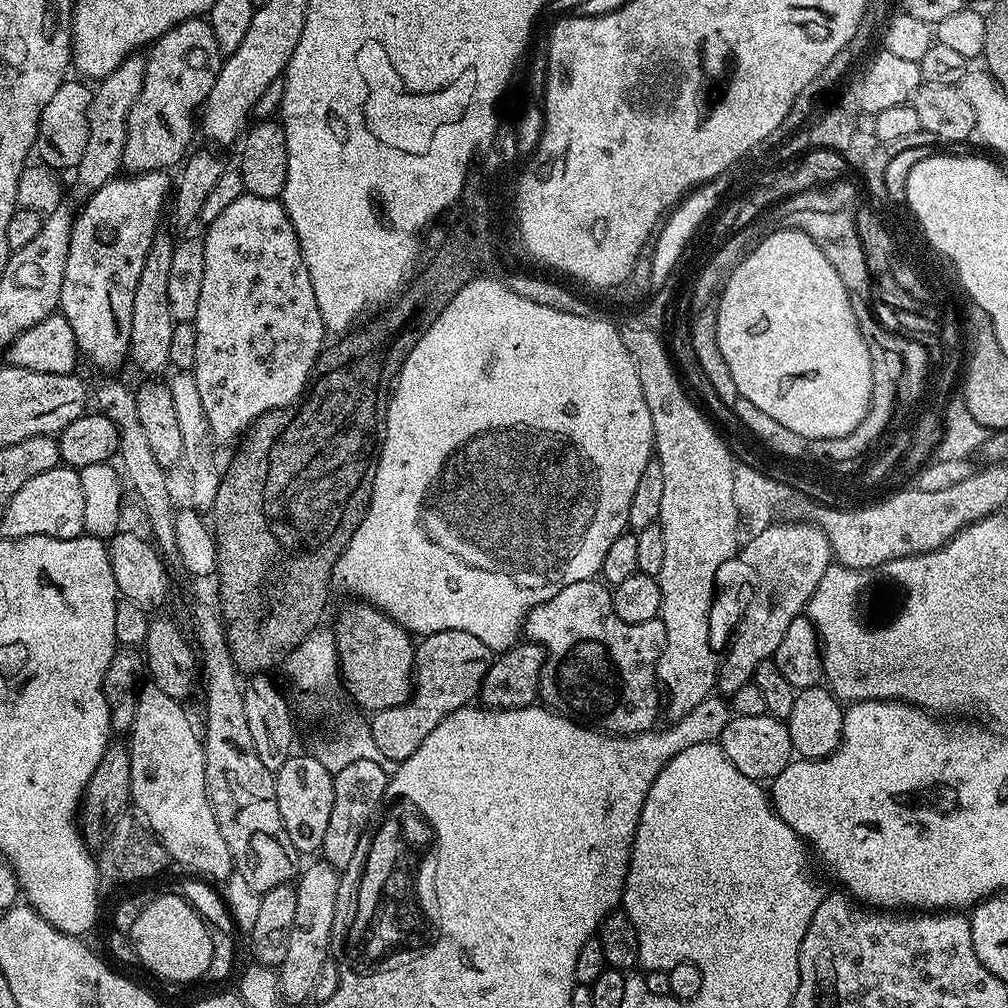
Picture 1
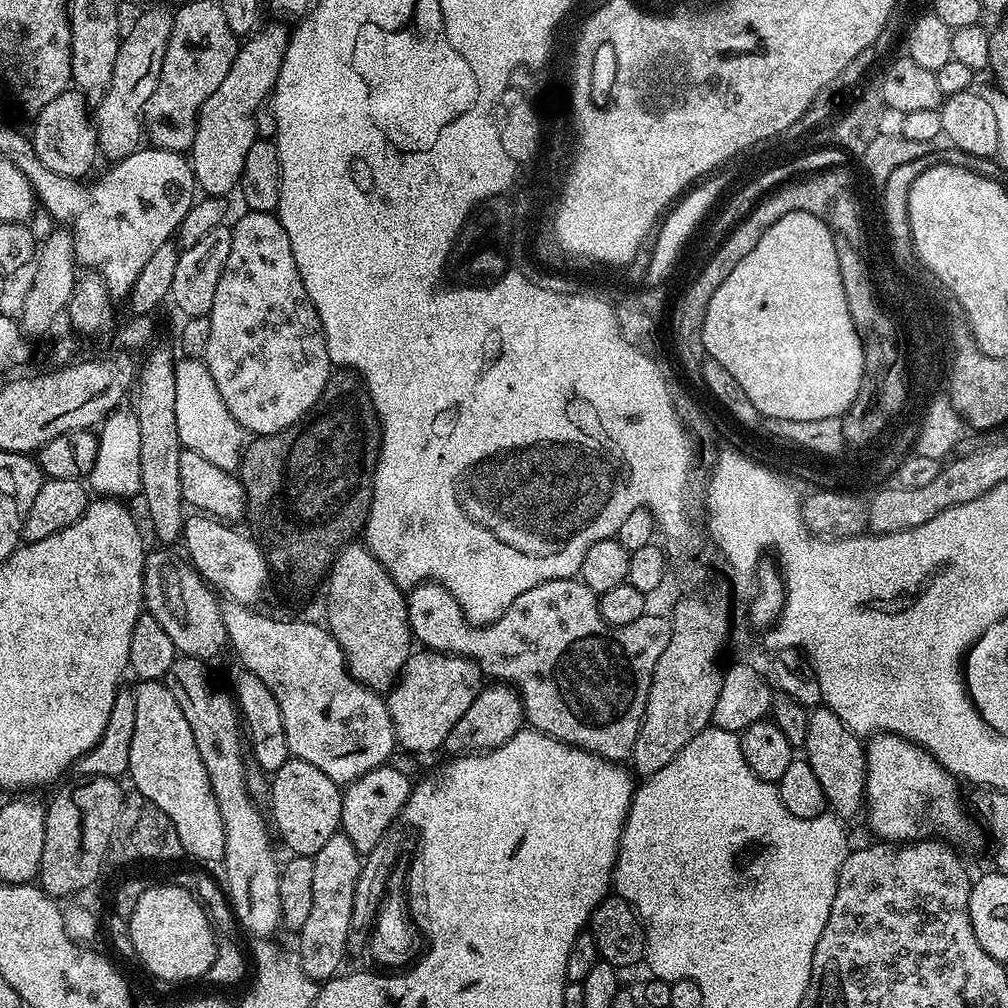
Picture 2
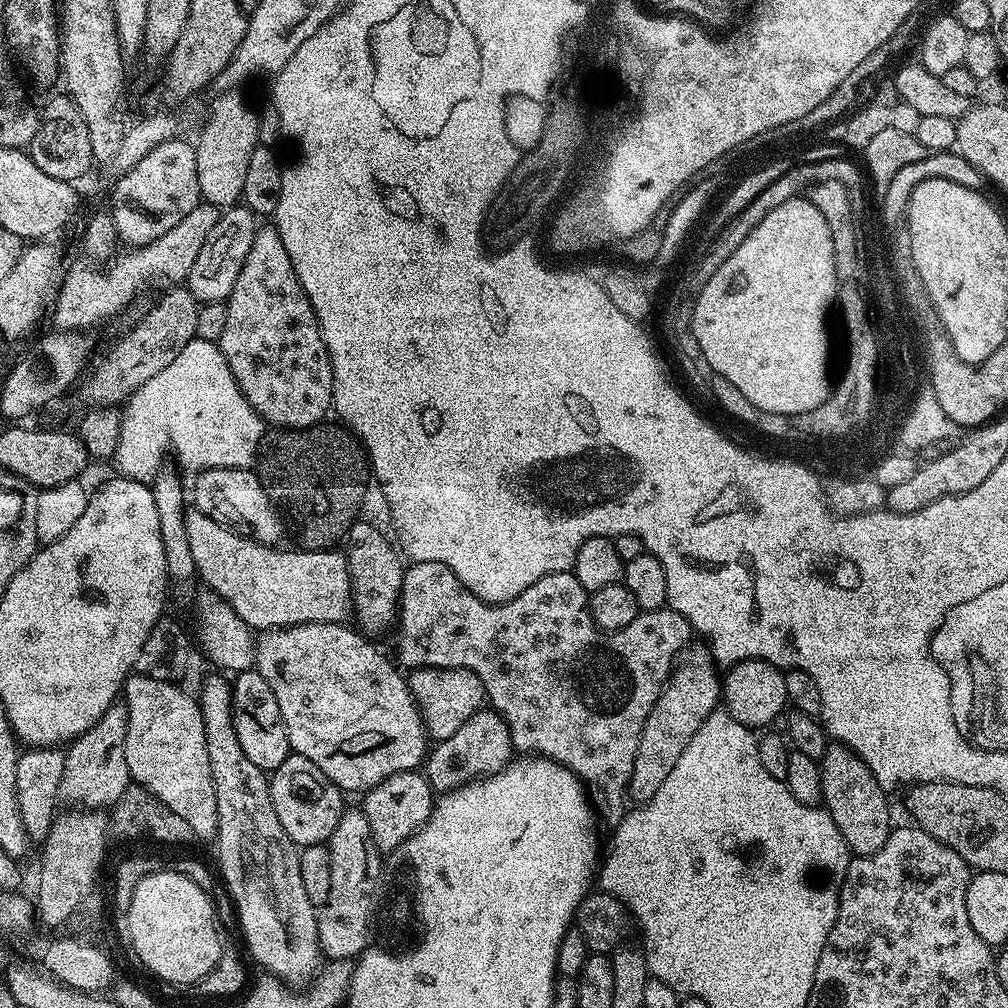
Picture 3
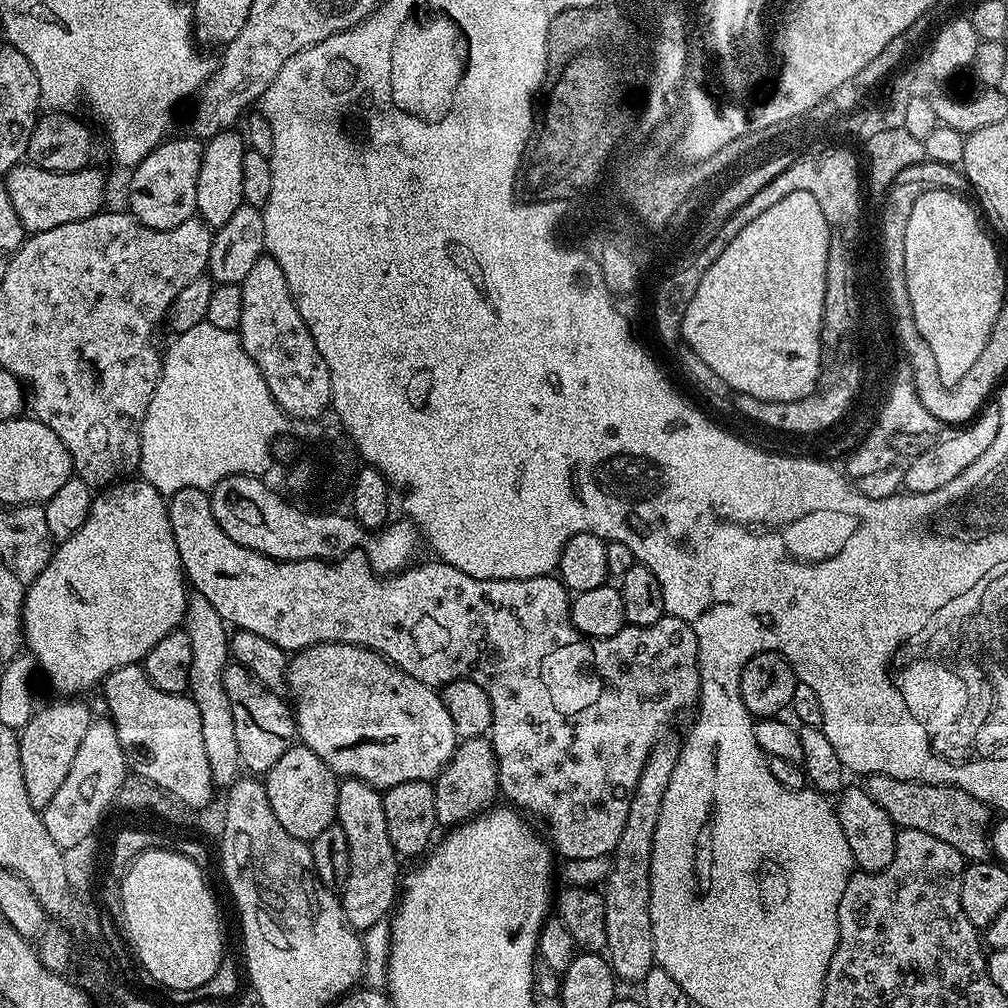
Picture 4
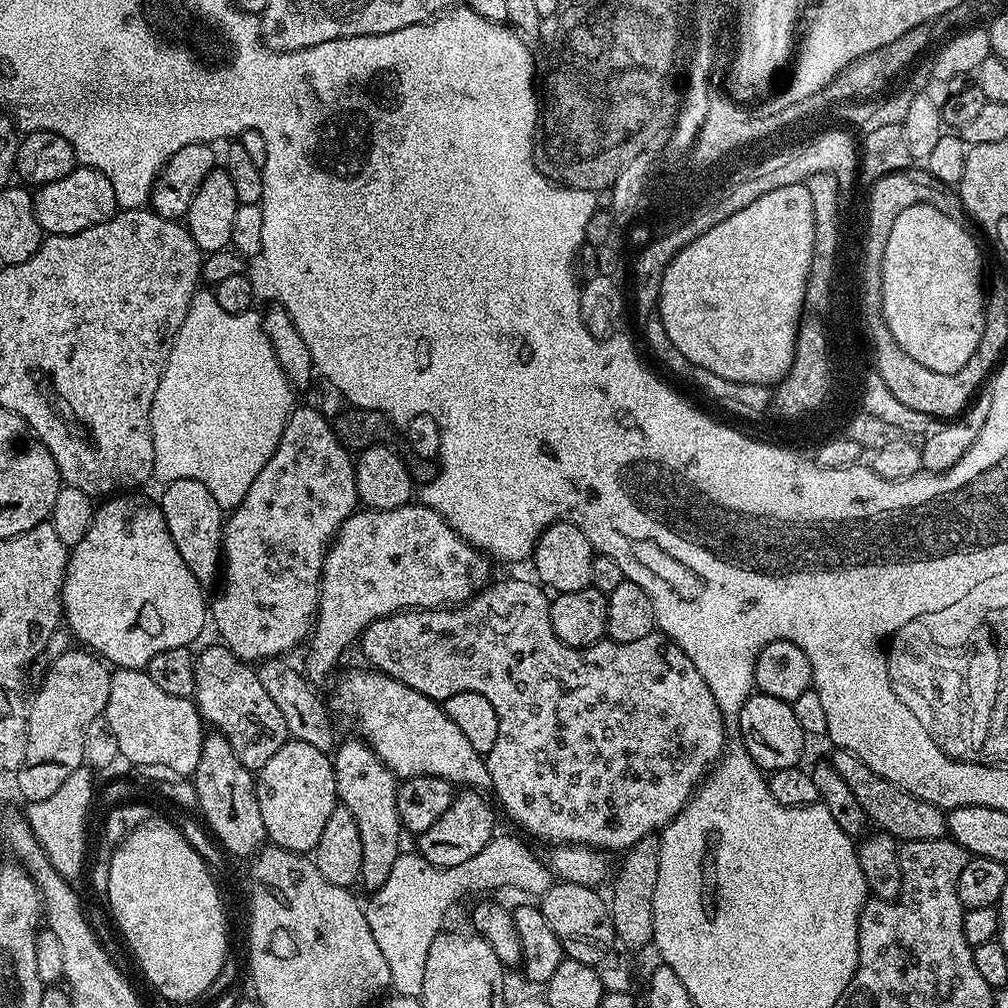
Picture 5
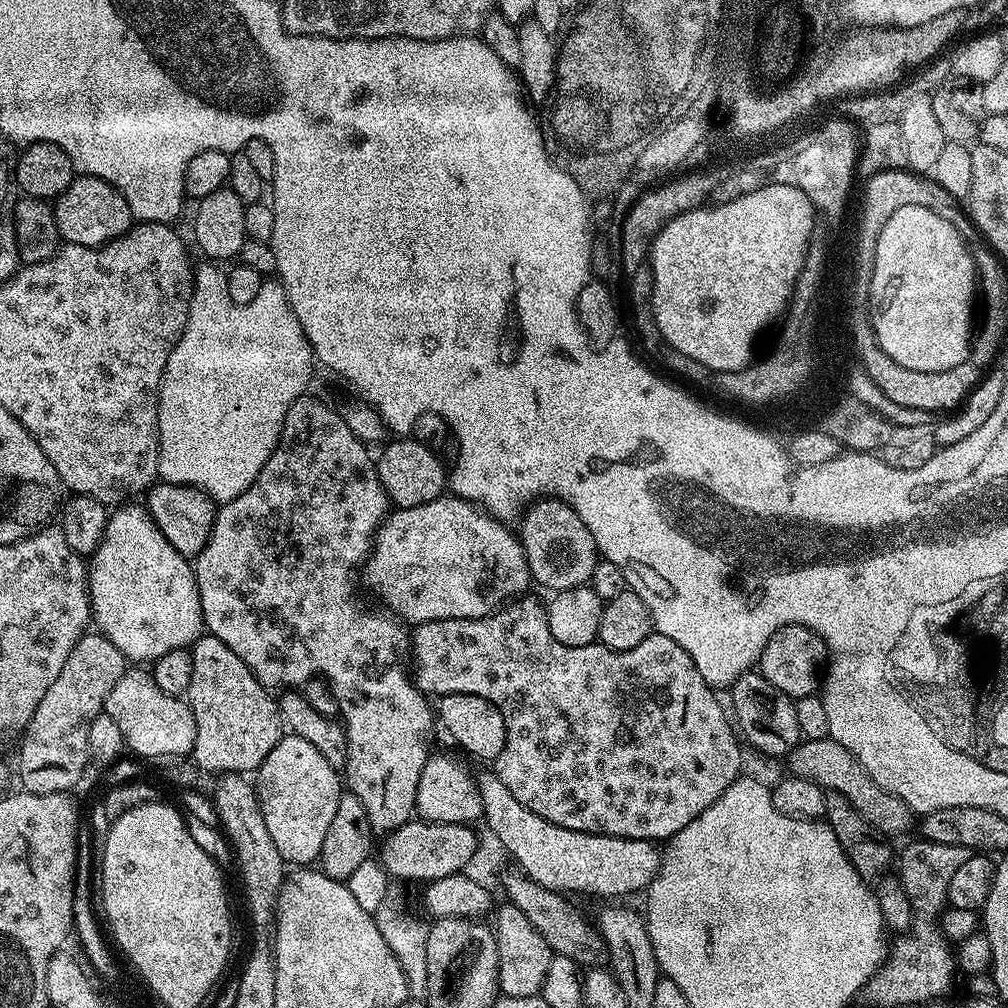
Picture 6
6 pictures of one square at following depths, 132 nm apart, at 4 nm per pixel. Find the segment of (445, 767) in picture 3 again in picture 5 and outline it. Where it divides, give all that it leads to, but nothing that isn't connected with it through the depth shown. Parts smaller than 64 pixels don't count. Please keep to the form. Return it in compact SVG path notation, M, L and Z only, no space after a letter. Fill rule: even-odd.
M460 790L455 793L452 799L450 810L430 826L430 830L419 833L418 851L426 862L430 862L439 868L458 866L461 862L467 862L474 858L478 850L482 850L491 841L496 828L496 812L488 805L488 800L483 791ZM496 828L496 829L495 829Z

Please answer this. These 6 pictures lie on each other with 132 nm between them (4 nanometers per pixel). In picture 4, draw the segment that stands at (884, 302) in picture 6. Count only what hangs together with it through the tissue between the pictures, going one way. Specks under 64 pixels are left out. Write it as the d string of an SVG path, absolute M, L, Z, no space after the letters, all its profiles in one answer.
M932 186L925 190L918 202L914 202L910 222L906 222L904 255L906 290L910 294L912 317L922 338L926 338L926 346L930 346L930 354L934 354L934 362L938 362L938 378L951 388L962 382L962 377L970 371L970 366L974 366L978 354L982 354L994 330L994 322L1006 303L1004 268L1000 265L1000 256L991 238L984 233L985 225L977 209L972 209L962 197L960 192L950 192L946 188Z

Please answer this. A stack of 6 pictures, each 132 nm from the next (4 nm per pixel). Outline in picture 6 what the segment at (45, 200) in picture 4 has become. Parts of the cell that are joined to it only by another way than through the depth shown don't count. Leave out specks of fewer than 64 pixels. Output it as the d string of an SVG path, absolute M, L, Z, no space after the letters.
M77 175L72 184L54 201L61 241L87 248L101 248L124 236L134 227L128 199L102 178Z

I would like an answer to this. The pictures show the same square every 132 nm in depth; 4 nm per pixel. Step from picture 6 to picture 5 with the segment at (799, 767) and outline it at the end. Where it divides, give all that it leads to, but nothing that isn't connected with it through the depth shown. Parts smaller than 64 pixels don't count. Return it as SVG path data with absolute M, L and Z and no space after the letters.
M839 750L833 751L833 753L833 756L830 756L830 762L834 766L834 770L838 770L838 774L842 774L846 786L850 786L854 798L858 798L858 803L862 805L862 810L868 816L869 821L879 831L890 833L900 842L939 840L945 835L945 809L911 796L898 786L894 786L886 778L874 774L874 770L870 770L870 766L862 763L859 756Z

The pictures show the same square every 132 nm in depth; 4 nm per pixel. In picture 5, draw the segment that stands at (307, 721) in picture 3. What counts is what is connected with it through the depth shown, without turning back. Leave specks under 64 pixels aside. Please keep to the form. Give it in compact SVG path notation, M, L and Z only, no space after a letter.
M367 671L348 672L344 681L335 685L335 711L345 712L356 719L359 739L376 751L378 759L396 777L440 776L453 786L491 789L487 759L470 746L466 734L454 726L452 719L433 697L410 690L410 686L390 678L384 672Z

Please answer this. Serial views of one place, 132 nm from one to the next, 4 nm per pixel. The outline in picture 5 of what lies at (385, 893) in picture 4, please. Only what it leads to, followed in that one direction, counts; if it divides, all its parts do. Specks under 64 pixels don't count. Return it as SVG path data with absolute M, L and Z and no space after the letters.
M353 738L344 744L344 752L337 751L332 760L336 771L336 795L339 803L354 814L358 832L362 834L362 870L359 883L375 890L390 878L390 866L400 857L402 825L398 814L398 777L392 773L363 740Z

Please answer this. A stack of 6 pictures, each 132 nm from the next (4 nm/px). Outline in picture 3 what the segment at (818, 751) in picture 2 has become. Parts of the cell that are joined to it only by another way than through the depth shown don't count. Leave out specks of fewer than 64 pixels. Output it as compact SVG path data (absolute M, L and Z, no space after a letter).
M832 742L824 749L823 756L818 761L818 775L820 777L820 794L823 807L828 807L828 816L836 827L839 839L847 846L853 857L869 856L878 850L888 840L890 823L888 824L888 800L884 797L885 789L874 778L872 771L862 763L851 749L839 742Z

